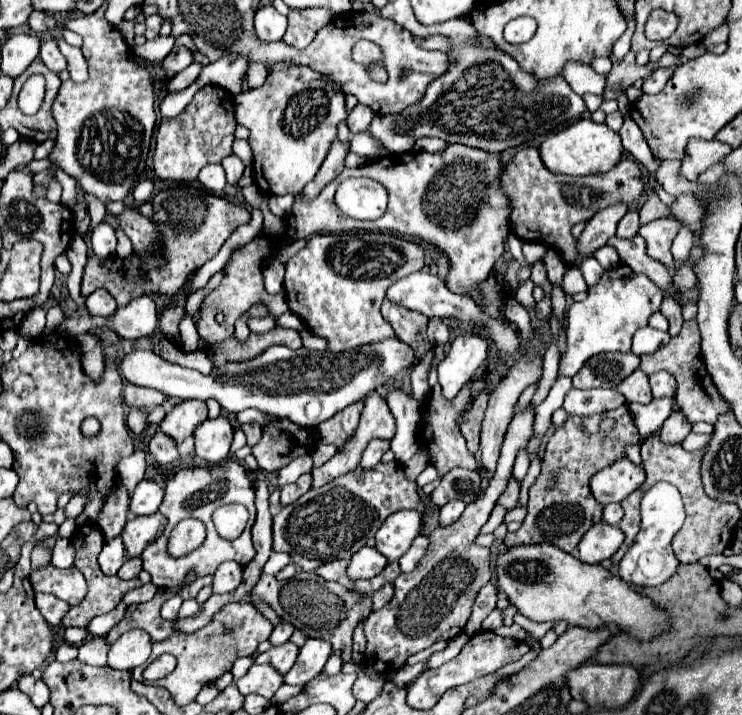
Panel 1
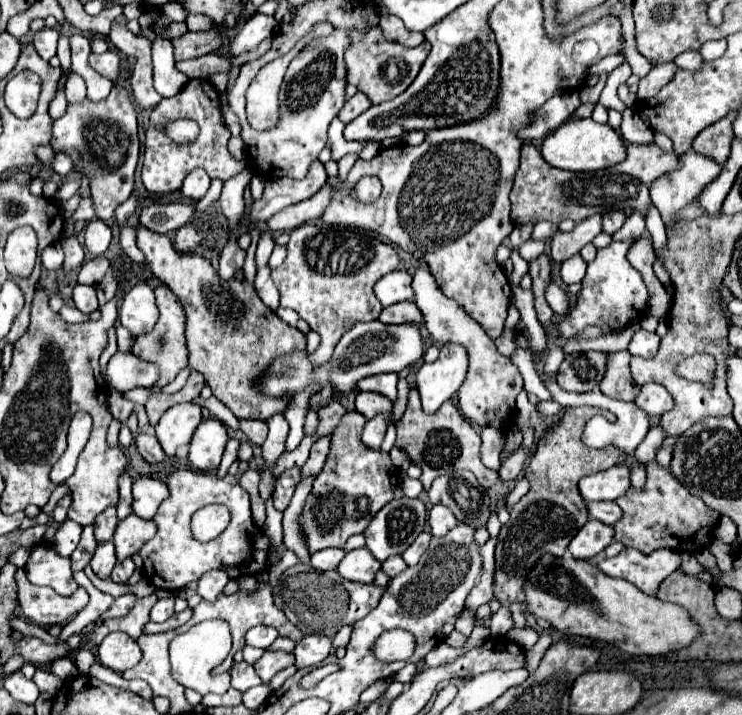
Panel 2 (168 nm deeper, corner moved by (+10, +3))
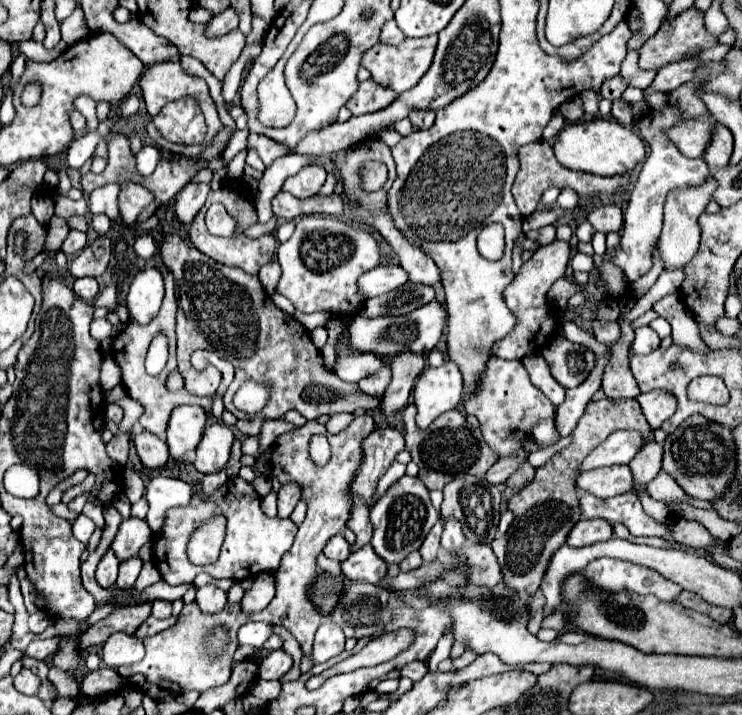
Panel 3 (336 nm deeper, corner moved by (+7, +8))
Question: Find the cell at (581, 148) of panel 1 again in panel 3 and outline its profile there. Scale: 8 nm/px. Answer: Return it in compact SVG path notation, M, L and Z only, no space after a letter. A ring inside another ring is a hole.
M597 118L591 122L567 124L555 138L553 152L563 166L599 176L615 176L617 172L631 172L637 164L645 160L645 144L641 142L641 138L631 128L621 126L613 118Z

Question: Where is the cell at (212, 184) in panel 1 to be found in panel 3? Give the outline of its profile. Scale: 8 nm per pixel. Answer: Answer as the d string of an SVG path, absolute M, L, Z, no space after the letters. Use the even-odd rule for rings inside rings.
M187 184L179 190L179 194L175 196L175 212L177 212L177 218L185 224L189 224L195 214L201 210L201 206L205 204L207 200L207 194L209 194L209 184Z

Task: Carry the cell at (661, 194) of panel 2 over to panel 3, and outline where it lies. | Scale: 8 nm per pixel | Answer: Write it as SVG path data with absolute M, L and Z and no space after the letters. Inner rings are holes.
M707 176L707 180L699 186L693 188L673 188L667 194L665 202L665 220L663 220L663 230L659 238L659 250L661 258L665 262L665 268L683 268L693 254L699 248L699 224L697 218L705 210L705 206L711 202L711 196L717 188L717 182L713 176Z

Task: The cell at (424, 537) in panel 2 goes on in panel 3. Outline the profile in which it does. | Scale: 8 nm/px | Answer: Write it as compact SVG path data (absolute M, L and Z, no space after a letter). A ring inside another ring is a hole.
M439 520L439 522L431 528L431 532L427 534L427 538L423 540L423 544L421 544L421 548L419 548L419 554L421 554L423 562L433 562L433 560L437 560L437 554L439 554L439 548L441 548L441 544L439 544L441 530L443 530L443 524L441 524L441 520Z

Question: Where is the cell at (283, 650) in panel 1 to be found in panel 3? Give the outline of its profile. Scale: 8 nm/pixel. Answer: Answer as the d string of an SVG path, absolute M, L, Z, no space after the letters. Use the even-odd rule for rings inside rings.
M273 650L259 664L259 678L263 680L279 680L291 668L291 656L285 650Z

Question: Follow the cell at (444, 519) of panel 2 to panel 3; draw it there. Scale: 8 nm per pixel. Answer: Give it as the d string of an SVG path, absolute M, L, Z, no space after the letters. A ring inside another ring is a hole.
M445 518L443 520L443 534L441 534L441 546L445 552L455 552L463 546L465 536L461 532L461 522L457 518Z

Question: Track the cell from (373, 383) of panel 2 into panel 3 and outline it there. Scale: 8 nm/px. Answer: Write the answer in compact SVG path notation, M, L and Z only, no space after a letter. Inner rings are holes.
M341 346L339 348L339 358L337 358L337 368L335 368L335 374L341 378L341 380L347 380L347 382L353 382L357 384L359 380L363 380L365 376L371 376L371 374L377 374L381 368L385 366L385 362L375 356L375 354L363 354L363 352L357 352L357 350L351 350L349 346Z

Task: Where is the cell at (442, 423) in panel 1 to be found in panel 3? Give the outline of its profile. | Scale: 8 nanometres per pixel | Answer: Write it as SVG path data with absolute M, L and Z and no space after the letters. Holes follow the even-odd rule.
M407 404L407 408L401 412L401 432L405 436L405 448L411 452L413 462L419 466L419 480L429 490L443 490L443 486L455 478L457 474L473 474L477 478L483 478L485 472L497 462L497 452L485 442L481 436L481 430L475 430L465 414L459 410L443 412L429 428L419 428L415 424L417 408L413 404Z

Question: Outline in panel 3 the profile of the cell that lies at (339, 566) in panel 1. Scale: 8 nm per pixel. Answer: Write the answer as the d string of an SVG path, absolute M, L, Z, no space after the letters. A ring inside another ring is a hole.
M337 534L337 536L329 538L329 542L327 542L325 548L323 548L323 554L325 554L327 558L331 558L331 560L343 562L343 560L347 560L347 556L349 556L349 544L347 544L347 540L345 540L341 534Z

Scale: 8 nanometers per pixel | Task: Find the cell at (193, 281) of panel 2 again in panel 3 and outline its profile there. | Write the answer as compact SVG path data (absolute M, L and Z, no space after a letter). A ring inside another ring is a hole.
M177 232L163 234L159 242L159 254L167 270L175 276L181 312L177 314L177 360L179 372L185 378L185 388L191 394L213 396L219 386L221 376L217 370L199 372L189 362L195 350L205 348L217 352L235 366L235 380L223 396L225 408L233 414L237 414L233 396L247 380L269 384L265 418L283 418L287 410L297 410L307 420L313 420L321 414L379 408L379 400L373 400L373 396L363 396L357 384L349 384L337 374L325 372L323 358L313 346L309 332L295 318L277 310L255 274L247 274L239 268L229 268L211 260L193 244L183 240Z

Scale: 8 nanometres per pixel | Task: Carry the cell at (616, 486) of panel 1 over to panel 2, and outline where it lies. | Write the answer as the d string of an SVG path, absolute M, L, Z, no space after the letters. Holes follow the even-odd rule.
M614 465L596 475L582 477L578 483L580 495L584 501L616 501L630 487L630 469L628 465Z

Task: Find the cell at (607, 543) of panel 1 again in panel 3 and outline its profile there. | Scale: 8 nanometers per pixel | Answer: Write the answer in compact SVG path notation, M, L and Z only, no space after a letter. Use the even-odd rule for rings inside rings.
M583 518L569 532L567 544L573 546L573 548L581 548L581 546L591 546L595 542L611 540L611 538L613 538L613 526L607 520L601 520L601 518L587 520L587 518Z

